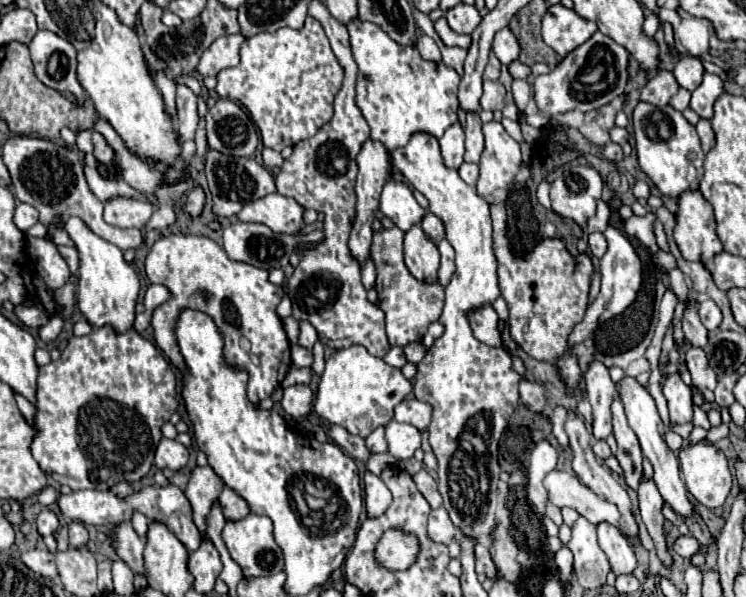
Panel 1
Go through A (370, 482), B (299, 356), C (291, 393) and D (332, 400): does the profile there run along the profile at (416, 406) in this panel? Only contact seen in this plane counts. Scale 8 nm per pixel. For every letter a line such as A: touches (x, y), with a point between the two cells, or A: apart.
A: apart
B: apart
C: apart
D: touches (398, 404)

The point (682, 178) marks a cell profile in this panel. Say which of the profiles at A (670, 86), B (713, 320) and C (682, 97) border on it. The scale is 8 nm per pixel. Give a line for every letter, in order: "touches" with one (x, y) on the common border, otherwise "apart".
A: touches (653, 105)
B: apart
C: touches (675, 108)

